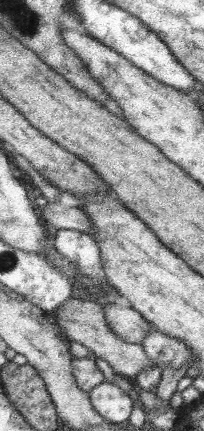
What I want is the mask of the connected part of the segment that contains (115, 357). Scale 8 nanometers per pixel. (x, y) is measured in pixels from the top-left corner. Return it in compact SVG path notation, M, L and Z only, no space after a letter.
M68 296L61 304L52 309L49 315L65 342L75 341L84 345L92 354L92 357L99 357L106 361L115 375L123 376L132 381L133 377L141 372L142 368L154 366L154 361L150 361L149 357L146 357L141 344L122 341L110 331L105 322L103 305Z

